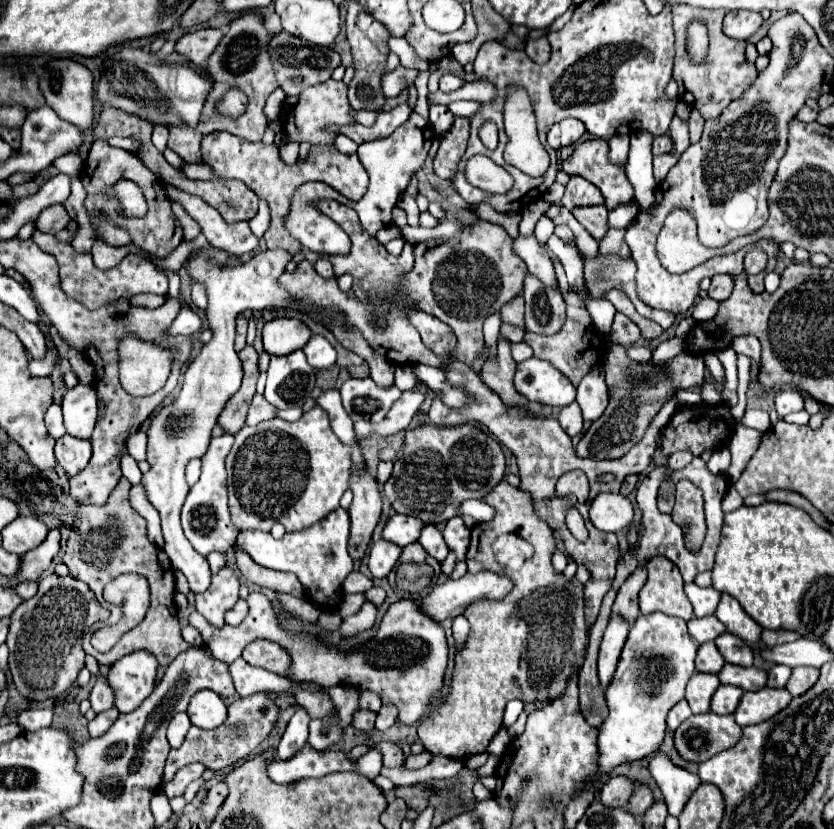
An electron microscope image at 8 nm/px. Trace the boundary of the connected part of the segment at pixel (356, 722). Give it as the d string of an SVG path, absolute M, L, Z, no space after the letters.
M358 710L356 716L352 718L352 726L358 728L358 730L368 732L368 730L374 728L374 720L376 720L376 712L372 712L372 710Z

